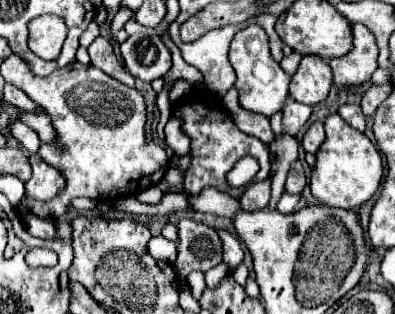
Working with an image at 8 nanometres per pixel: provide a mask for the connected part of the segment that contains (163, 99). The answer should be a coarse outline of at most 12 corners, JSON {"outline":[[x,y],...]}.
{"outline":[[166,87],[157,95],[160,111],[157,125],[159,138],[165,141],[164,127],[170,117],[172,103]]}

